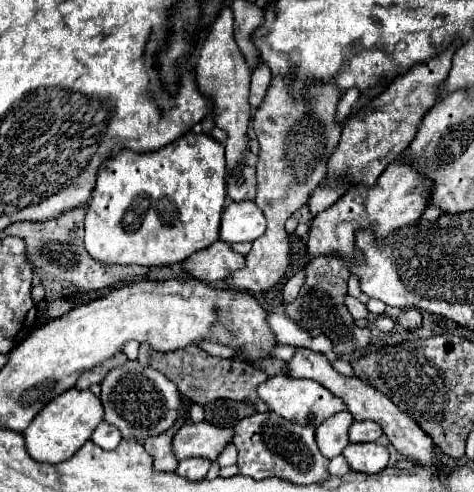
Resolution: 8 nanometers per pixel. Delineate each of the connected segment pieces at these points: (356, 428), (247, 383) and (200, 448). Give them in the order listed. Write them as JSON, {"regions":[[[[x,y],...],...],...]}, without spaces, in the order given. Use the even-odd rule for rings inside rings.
{"regions":[[[[353,421],[349,427],[349,443],[367,443],[381,437],[381,427],[373,421]]],[[[141,343],[139,361],[141,361],[141,365],[149,365],[149,367],[161,371],[167,379],[171,379],[179,387],[181,395],[189,395],[199,405],[206,405],[209,401],[217,399],[237,399],[237,401],[251,403],[257,411],[269,411],[269,405],[265,405],[265,401],[257,395],[257,387],[261,383],[265,383],[269,379],[269,375],[261,369],[251,367],[245,361],[211,357],[209,353],[205,353],[203,349],[199,349],[195,345],[177,349],[177,351],[169,351],[169,353],[161,353],[161,351],[153,349],[149,343]]],[[[187,421],[183,429],[177,431],[177,437],[173,437],[173,453],[179,461],[185,457],[205,457],[213,461],[233,441],[233,435],[233,429],[217,427],[207,421]]]]}

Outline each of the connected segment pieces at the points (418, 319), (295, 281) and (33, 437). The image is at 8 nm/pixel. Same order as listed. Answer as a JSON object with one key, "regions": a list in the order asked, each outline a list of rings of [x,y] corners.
{"regions":[[[[401,309],[397,321],[403,325],[403,329],[419,329],[423,325],[423,315],[419,309]]],[[[297,271],[287,283],[285,283],[285,289],[283,289],[283,301],[293,301],[297,295],[299,295],[299,289],[303,287],[305,283],[305,271]]],[[[69,389],[61,395],[57,395],[53,401],[49,401],[31,421],[31,425],[25,429],[23,439],[27,453],[41,463],[61,463],[73,457],[73,453],[91,439],[93,429],[103,421],[103,409],[97,395],[91,391],[77,391]]]]}

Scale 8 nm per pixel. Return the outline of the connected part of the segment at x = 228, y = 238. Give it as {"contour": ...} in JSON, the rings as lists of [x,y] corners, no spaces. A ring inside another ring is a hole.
{"contour":[[[233,203],[223,211],[221,219],[221,241],[233,245],[233,243],[245,243],[245,241],[255,241],[265,233],[265,215],[263,211],[253,203]]]}

